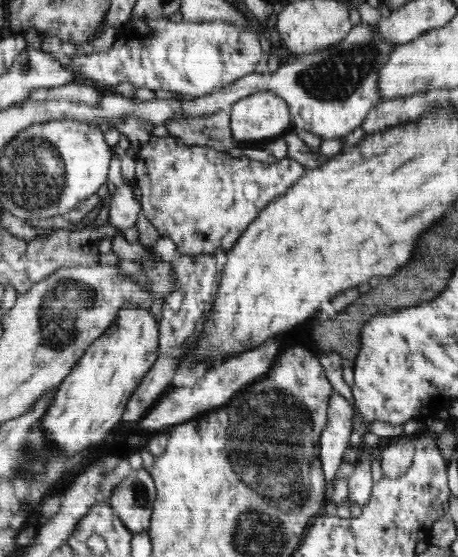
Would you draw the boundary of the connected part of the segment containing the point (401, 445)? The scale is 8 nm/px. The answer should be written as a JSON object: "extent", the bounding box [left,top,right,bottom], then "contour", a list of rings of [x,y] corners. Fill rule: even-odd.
{"extent":[380,436,415,478],"contour":[[[402,436],[390,439],[380,450],[380,462],[383,476],[398,478],[402,476],[413,461],[415,454],[414,437]]]}

